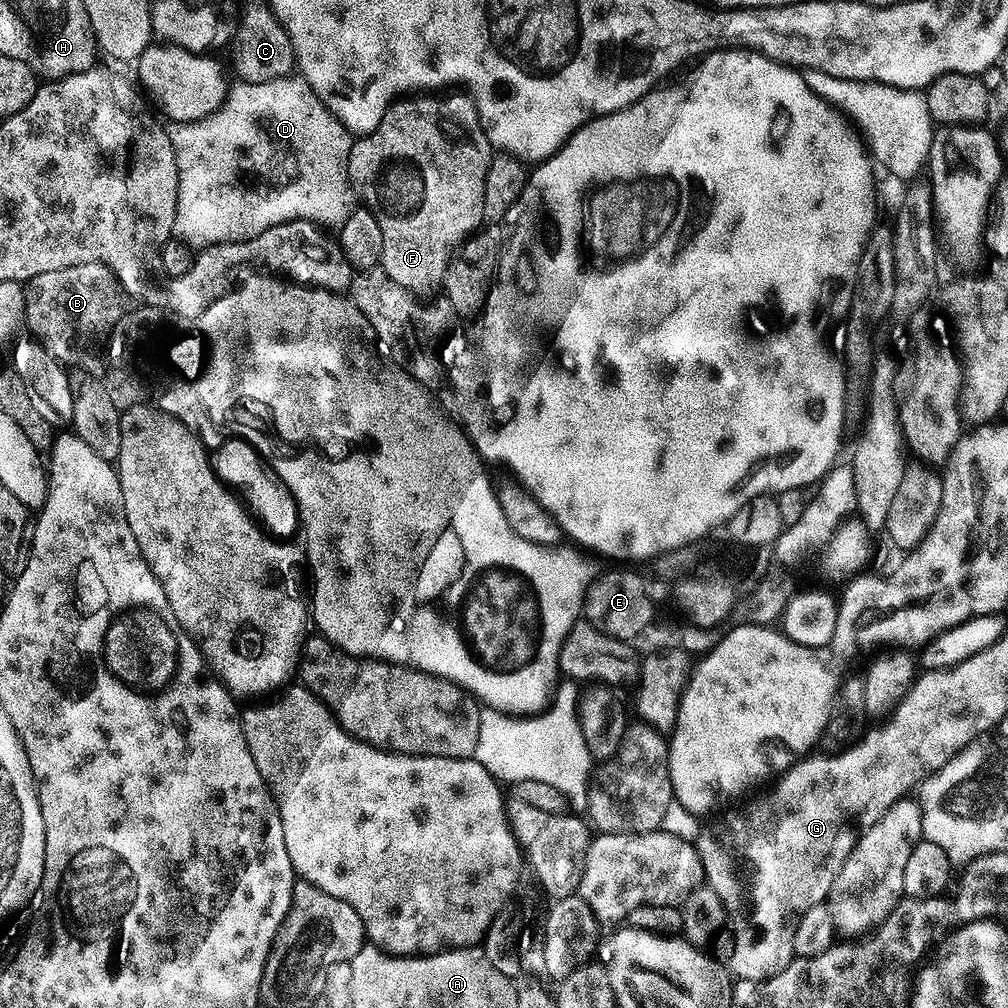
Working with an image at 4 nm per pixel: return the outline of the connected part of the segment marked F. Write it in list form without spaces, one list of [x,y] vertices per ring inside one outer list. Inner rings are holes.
[[[464,90],[449,92],[452,92],[449,96],[440,96],[444,94],[408,94],[403,98],[393,100],[386,110],[386,114],[382,114],[382,122],[378,122],[378,126],[374,126],[374,130],[357,135],[353,139],[350,158],[348,159],[348,177],[352,183],[353,193],[359,199],[360,196],[364,199],[361,200],[363,207],[372,211],[374,218],[378,218],[378,227],[382,229],[382,258],[380,264],[384,272],[390,274],[390,278],[394,278],[394,282],[398,282],[400,286],[406,286],[408,290],[417,294],[432,291],[432,293],[435,293],[443,285],[446,266],[449,258],[452,257],[452,253],[456,250],[456,245],[461,240],[471,236],[485,223],[484,207],[480,195],[486,191],[486,170],[490,170],[494,149],[486,138],[484,127],[480,124],[480,115],[476,109],[476,104],[472,101],[472,97]],[[448,176],[476,176],[476,184],[472,180],[466,181],[465,184],[459,184],[456,180],[448,181]]]

